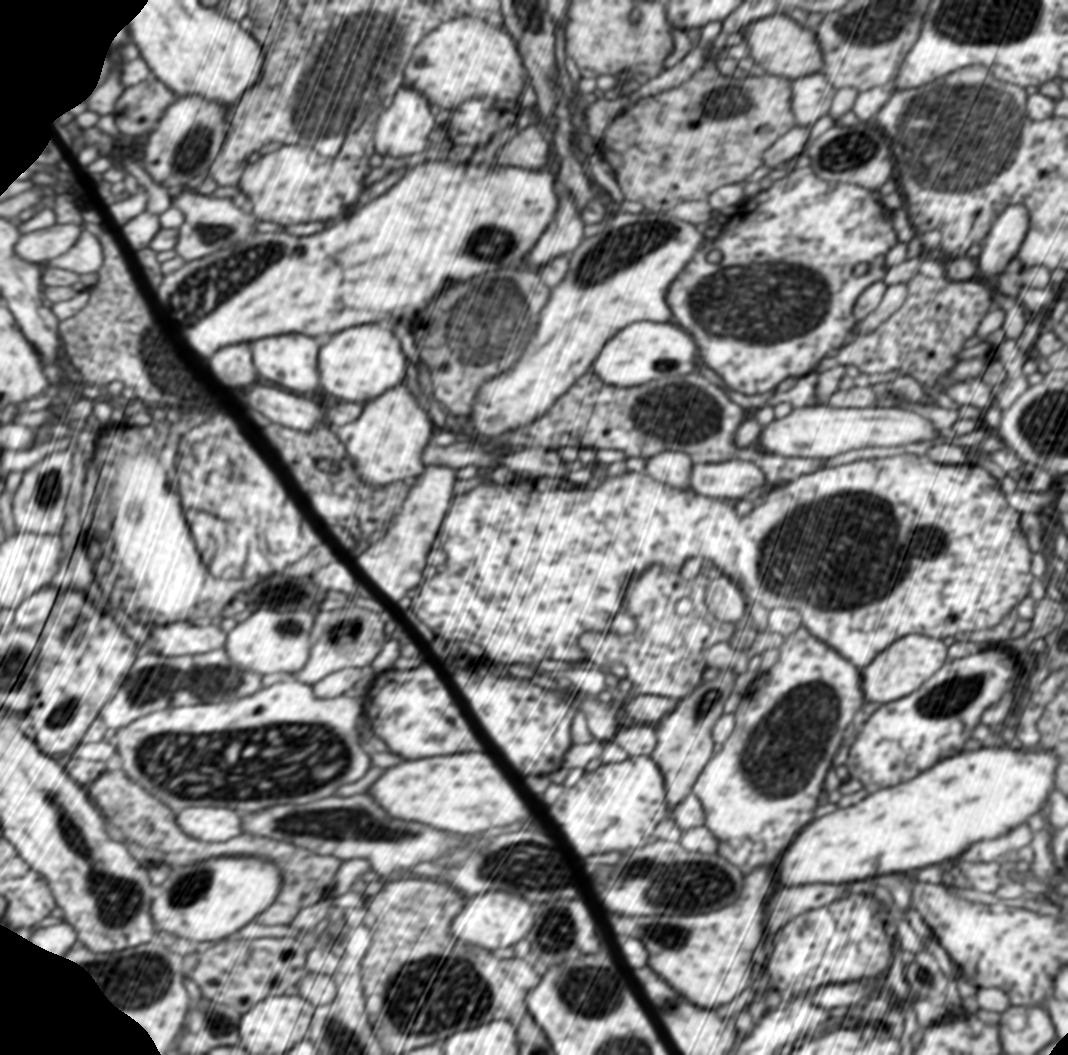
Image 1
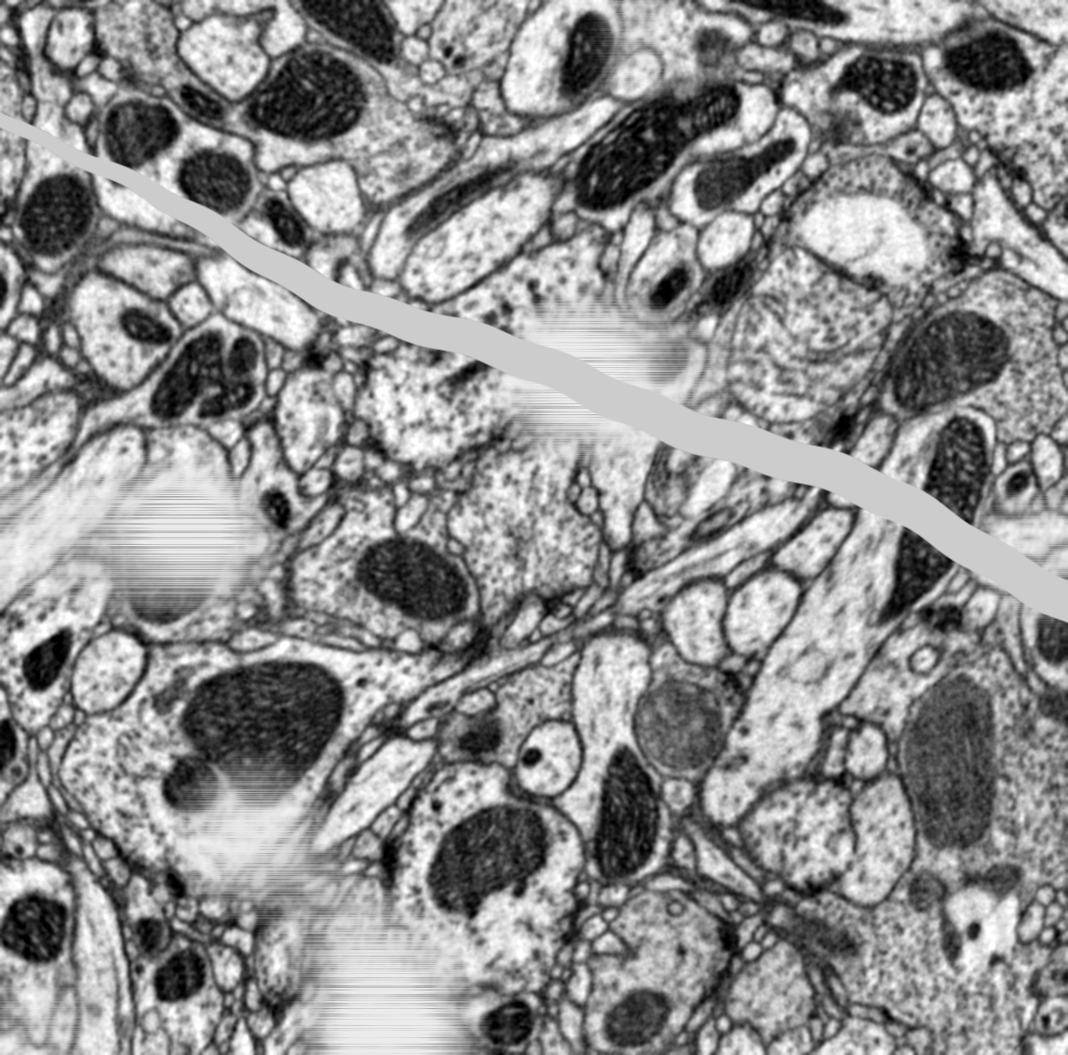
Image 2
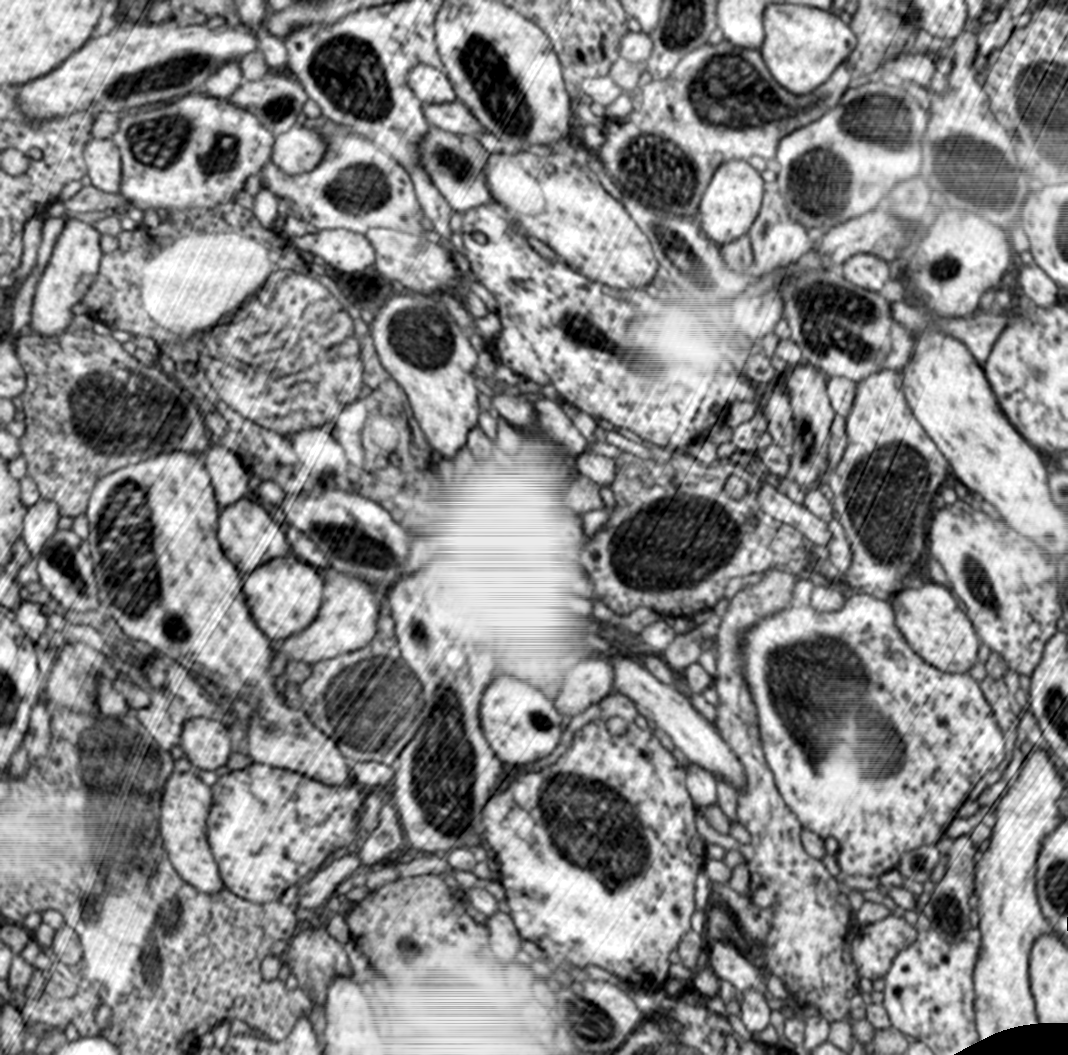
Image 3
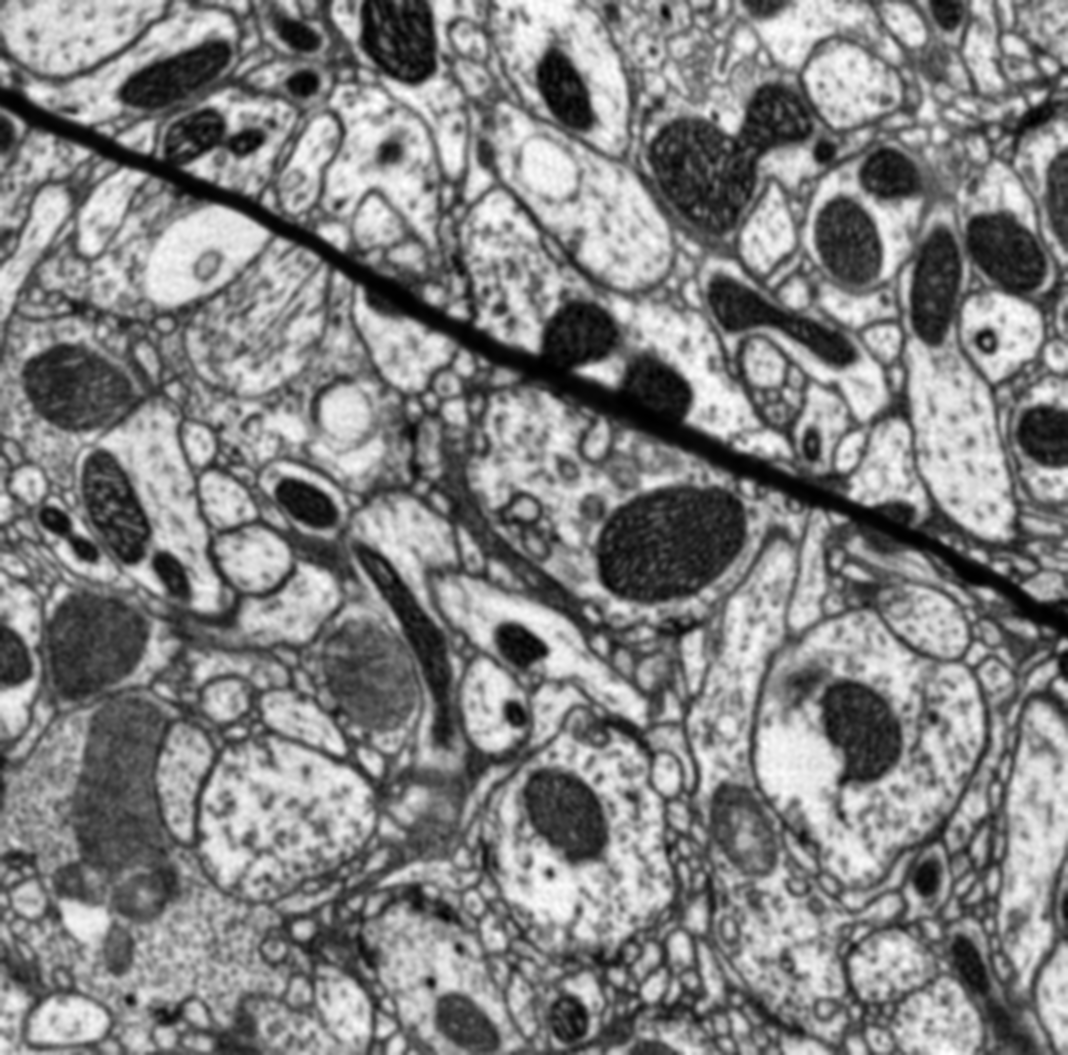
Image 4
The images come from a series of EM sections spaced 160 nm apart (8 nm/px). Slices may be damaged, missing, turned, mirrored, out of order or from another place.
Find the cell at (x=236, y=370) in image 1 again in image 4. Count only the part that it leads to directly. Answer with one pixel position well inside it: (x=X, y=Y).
(x=202, y=444)

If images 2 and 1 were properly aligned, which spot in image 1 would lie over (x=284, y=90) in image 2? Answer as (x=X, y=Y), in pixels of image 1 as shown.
(x=450, y=1013)

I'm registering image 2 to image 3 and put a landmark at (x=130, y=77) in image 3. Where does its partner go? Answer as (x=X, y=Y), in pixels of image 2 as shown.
(x=902, y=23)

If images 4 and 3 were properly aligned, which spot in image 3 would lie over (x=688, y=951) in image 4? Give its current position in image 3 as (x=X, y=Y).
(x=721, y=956)

